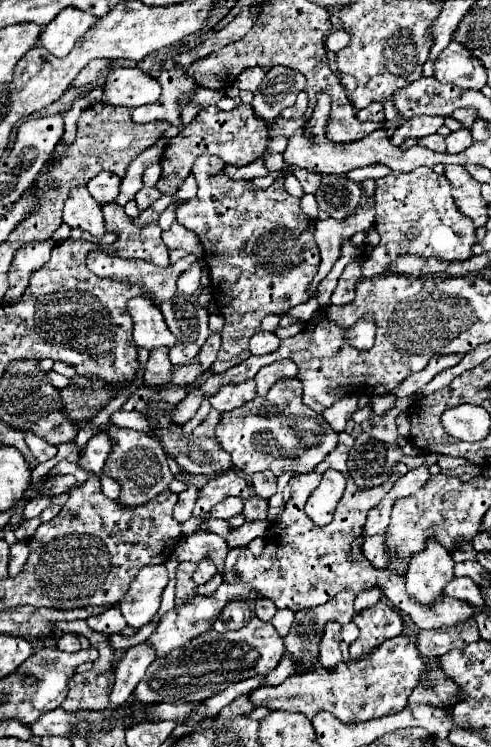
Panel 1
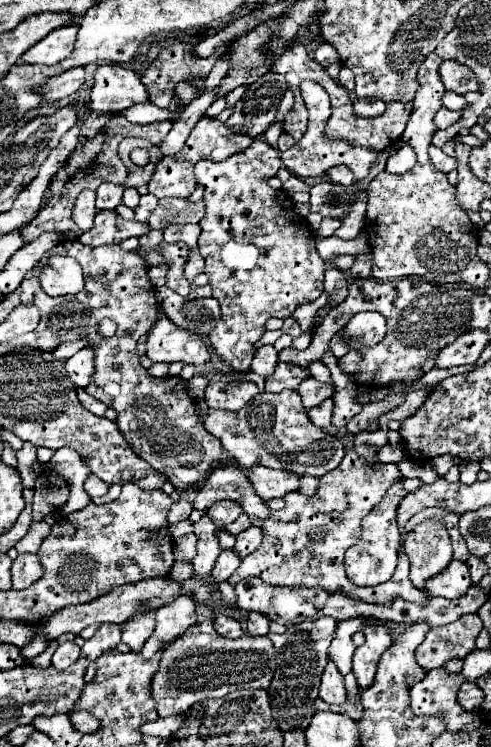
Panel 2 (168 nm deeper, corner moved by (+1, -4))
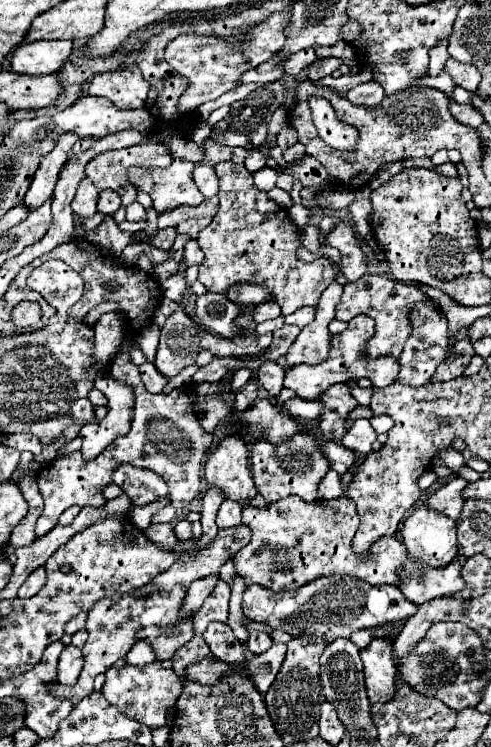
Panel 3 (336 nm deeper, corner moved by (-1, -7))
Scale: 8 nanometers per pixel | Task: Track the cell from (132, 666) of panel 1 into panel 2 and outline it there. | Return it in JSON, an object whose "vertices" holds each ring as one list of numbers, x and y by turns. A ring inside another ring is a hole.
{"vertices":[[188,596,176,598,174,602,160,608,160,612,156,614,156,630,146,640,140,654,144,658,152,658,164,646,172,644,176,640,176,636,186,632,194,622,196,622,196,618,194,618,194,600,188,598]]}

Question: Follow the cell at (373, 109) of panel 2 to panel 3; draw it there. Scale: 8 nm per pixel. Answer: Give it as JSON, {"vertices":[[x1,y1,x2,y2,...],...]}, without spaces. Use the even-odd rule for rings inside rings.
{"vertices":[[364,83,364,85,356,85,352,87,346,97,354,103,354,105,364,105,364,107,376,107,380,105,380,101,384,99,384,91,380,83]]}

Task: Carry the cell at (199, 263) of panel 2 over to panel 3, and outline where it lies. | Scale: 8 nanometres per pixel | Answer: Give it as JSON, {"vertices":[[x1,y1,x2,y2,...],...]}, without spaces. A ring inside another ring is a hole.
{"vertices":[[188,239,186,245,184,245,184,263,186,265,200,265,204,261,204,255,202,255,202,249,198,247,196,239]]}

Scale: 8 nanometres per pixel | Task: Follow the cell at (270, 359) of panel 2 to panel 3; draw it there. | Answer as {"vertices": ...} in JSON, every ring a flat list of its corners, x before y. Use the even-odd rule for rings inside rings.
{"vertices":[[264,361,258,369,258,375,256,379,260,381,260,385,268,391,268,397,270,399,276,399,280,395,280,391,284,389,282,385,282,379,284,379,284,369,274,363,274,361]]}

